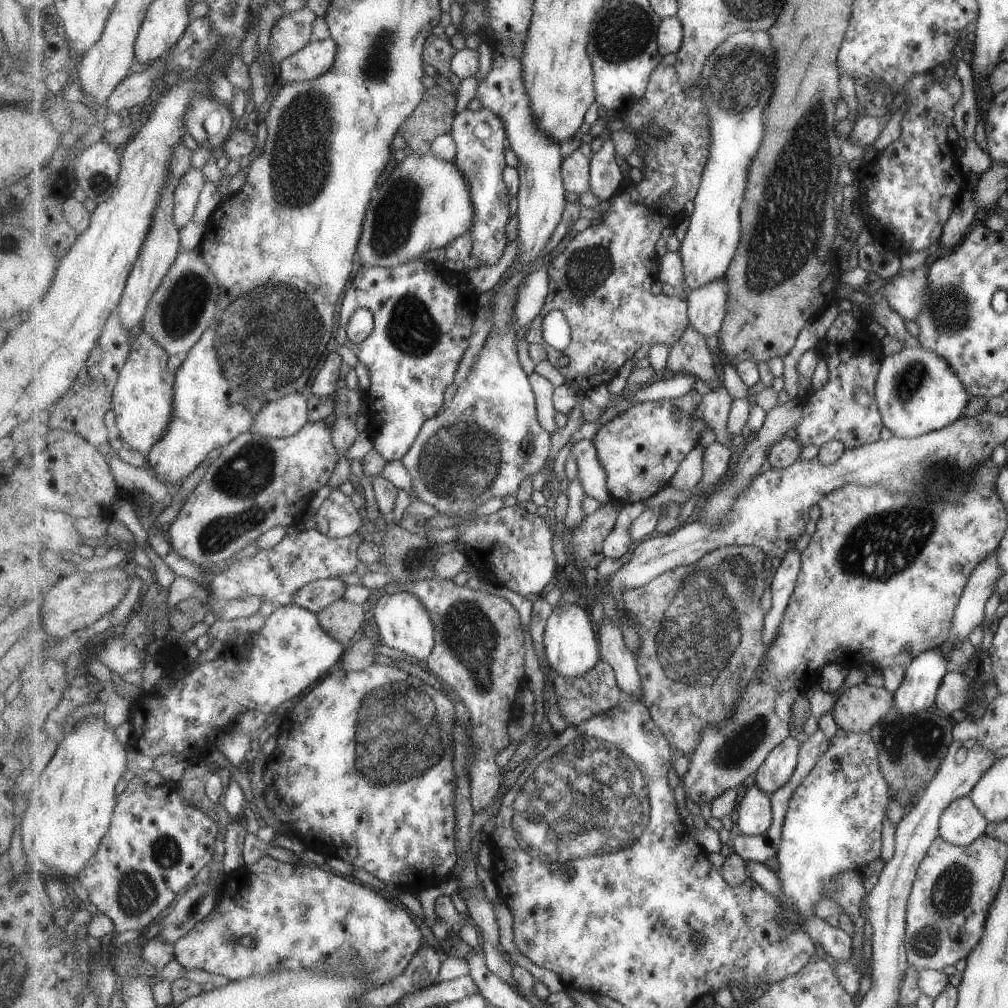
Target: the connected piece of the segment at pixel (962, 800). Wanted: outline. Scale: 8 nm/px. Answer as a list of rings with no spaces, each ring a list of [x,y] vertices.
[[[966,795],[953,800],[938,821],[938,836],[948,844],[972,844],[987,828],[986,818]]]

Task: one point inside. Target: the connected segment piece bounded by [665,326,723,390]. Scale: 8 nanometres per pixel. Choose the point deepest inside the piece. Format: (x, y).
(690, 355)

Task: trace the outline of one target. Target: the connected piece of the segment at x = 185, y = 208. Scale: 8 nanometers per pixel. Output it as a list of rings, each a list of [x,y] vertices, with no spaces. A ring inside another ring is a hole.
[[[191,169],[181,178],[174,193],[173,220],[177,224],[177,230],[182,229],[193,220],[193,214],[195,214],[195,208],[199,202],[199,194],[203,192],[206,181],[207,176],[203,169]]]

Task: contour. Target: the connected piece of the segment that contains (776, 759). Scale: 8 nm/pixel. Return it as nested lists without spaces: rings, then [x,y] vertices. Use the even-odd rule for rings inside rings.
[[[788,737],[770,753],[762,768],[756,773],[755,784],[765,794],[773,796],[796,772],[801,744],[799,740]]]

